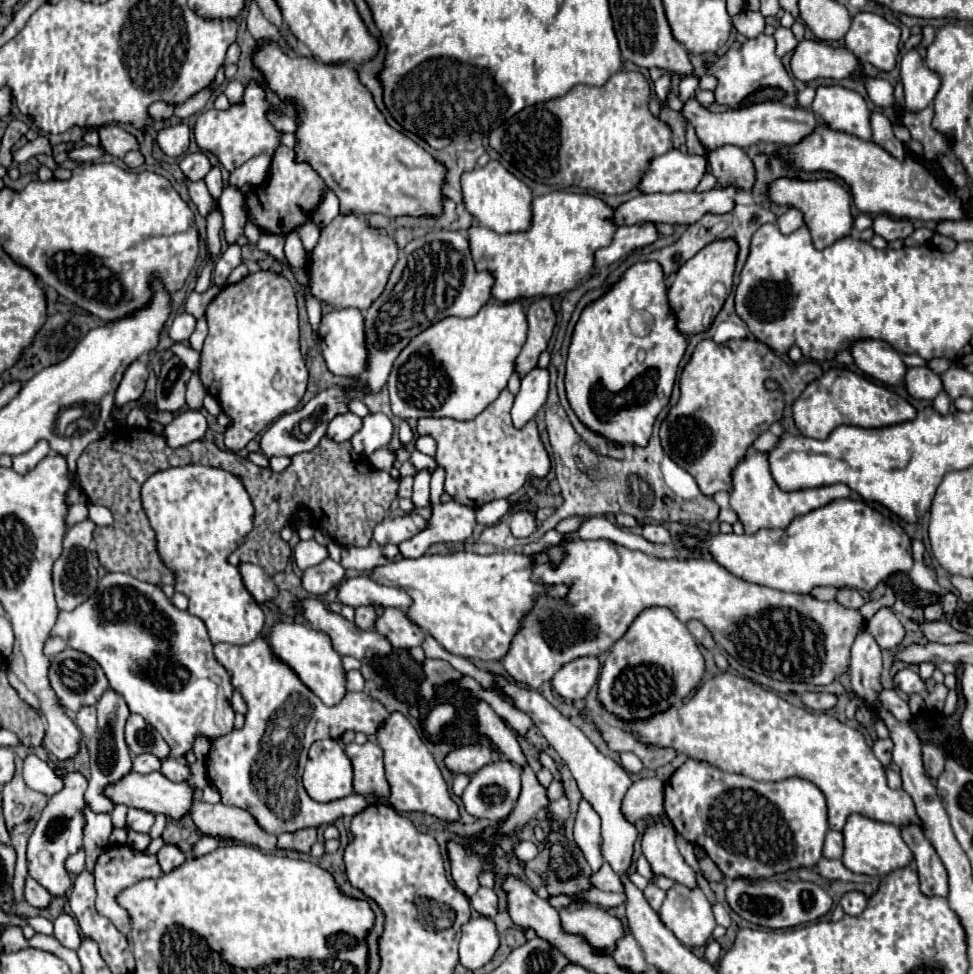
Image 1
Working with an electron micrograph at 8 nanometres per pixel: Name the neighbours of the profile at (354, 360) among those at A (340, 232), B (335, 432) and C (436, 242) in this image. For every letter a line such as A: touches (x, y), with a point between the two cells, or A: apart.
A: touches (350, 307)
B: apart
C: touches (366, 345)

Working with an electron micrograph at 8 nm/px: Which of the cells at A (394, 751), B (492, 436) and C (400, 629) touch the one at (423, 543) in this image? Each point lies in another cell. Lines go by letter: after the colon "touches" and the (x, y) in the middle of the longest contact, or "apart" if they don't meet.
A: apart
B: touches (444, 476)
C: apart

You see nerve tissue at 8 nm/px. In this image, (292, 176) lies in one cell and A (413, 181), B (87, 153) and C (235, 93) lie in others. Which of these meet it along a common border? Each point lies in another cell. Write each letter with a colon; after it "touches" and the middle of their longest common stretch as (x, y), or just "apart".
A: touches (311, 166)
B: apart
C: apart

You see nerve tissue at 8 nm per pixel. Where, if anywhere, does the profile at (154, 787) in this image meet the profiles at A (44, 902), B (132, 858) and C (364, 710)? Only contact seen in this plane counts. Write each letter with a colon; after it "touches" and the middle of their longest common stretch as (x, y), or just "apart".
A: apart
B: apart
C: touches (206, 772)

